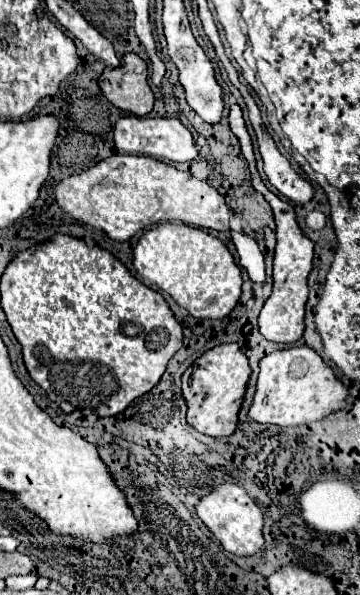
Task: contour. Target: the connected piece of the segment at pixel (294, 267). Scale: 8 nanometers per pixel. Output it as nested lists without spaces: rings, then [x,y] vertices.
[[[232,102],[232,106],[230,106],[228,122],[230,122],[230,130],[240,140],[242,154],[244,154],[244,158],[248,162],[248,168],[250,168],[250,174],[252,174],[252,186],[254,186],[254,190],[258,190],[266,198],[266,202],[270,204],[270,208],[274,212],[274,220],[276,220],[276,238],[278,238],[278,244],[276,244],[276,252],[274,252],[274,288],[272,288],[272,294],[264,302],[264,308],[260,310],[260,316],[258,316],[260,334],[266,340],[270,340],[270,342],[290,344],[290,342],[296,342],[302,336],[302,332],[304,332],[304,306],[306,306],[306,300],[308,300],[306,278],[308,278],[308,274],[312,270],[314,244],[298,228],[294,208],[288,202],[280,200],[276,194],[272,194],[262,184],[262,180],[260,180],[260,176],[256,172],[256,158],[254,158],[254,152],[252,152],[252,140],[250,140],[250,134],[246,130],[246,124],[244,124],[242,110],[240,110],[240,106],[236,102]]]

